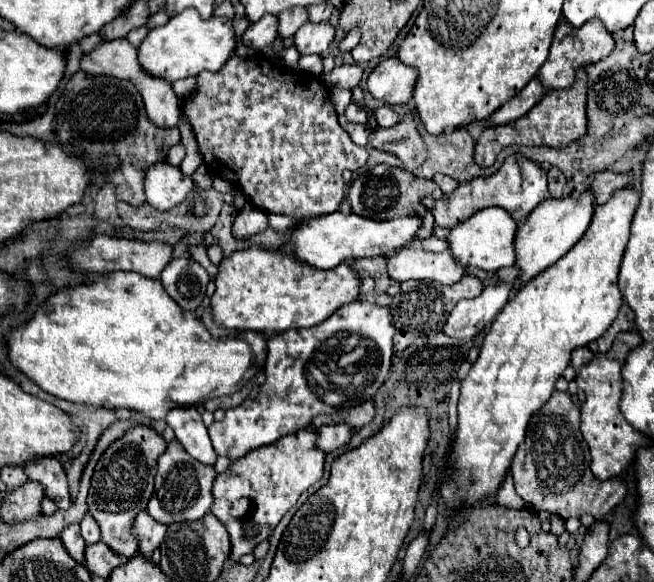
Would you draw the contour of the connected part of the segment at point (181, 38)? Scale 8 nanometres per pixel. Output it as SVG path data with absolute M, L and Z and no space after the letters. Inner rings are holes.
M186 8L184 12L170 18L168 24L152 28L148 32L148 36L138 46L138 62L146 74L174 82L180 78L196 76L202 70L220 70L234 48L236 40L232 20L224 16L202 20L194 8Z

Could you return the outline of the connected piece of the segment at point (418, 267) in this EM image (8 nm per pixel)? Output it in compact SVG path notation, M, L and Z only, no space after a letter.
M398 250L388 258L388 274L394 282L404 280L434 280L440 284L454 284L462 278L464 268L458 266L452 254L424 252L424 250Z

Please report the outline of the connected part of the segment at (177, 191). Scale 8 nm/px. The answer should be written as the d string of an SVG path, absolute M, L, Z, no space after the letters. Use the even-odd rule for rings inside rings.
M160 162L156 166L150 166L150 170L146 170L144 178L146 200L156 210L170 210L178 206L180 202L186 200L192 188L194 188L192 178L184 176L180 168L168 162Z

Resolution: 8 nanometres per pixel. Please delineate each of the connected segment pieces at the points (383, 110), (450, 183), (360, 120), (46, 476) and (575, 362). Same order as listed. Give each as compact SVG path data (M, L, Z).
M380 106L374 110L374 118L378 122L378 126L392 126L400 120L400 116L390 108L390 106Z
M436 174L434 178L432 178L440 188L442 188L442 192L444 194L450 194L456 186L458 186L458 182L454 180L454 178L450 178L450 176L444 176L444 174Z
M350 102L350 106L346 108L346 118L348 118L350 122L354 122L354 124L364 124L364 126L366 126L366 122L368 122L366 110L360 108L360 106L356 106L354 102Z
M42 458L42 462L30 462L30 466L22 468L30 480L36 480L44 486L46 496L54 500L60 510L68 510L72 506L64 468L56 458Z
M586 346L574 350L574 352L572 352L572 366L574 366L574 370L578 372L586 362L590 362L590 358L594 358L594 354L592 354Z

